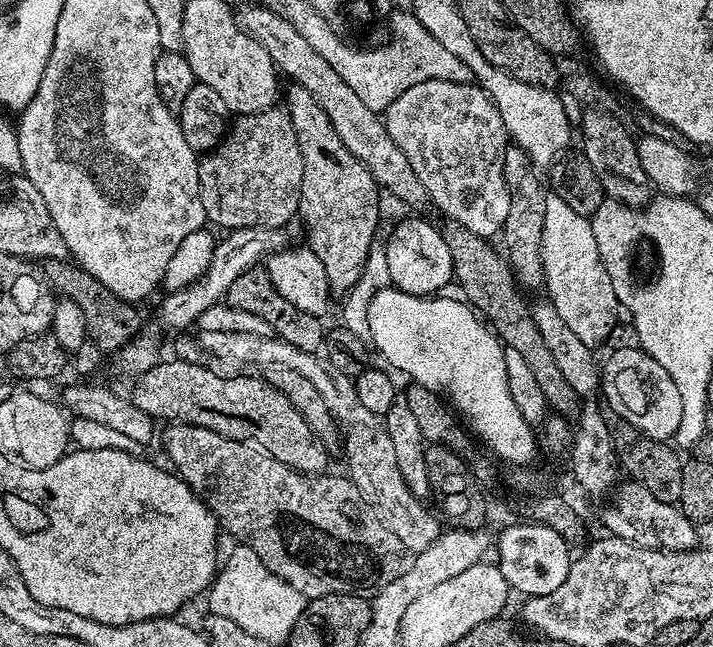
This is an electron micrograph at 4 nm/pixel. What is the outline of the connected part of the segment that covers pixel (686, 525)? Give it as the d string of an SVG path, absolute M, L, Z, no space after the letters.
M635 482L627 483L621 483L615 489L616 497L604 512L604 524L608 527L605 529L611 535L643 548L662 548L665 552L690 552L697 547L697 525L688 520L677 505L658 502L658 498L654 498L654 494L646 490L646 486Z

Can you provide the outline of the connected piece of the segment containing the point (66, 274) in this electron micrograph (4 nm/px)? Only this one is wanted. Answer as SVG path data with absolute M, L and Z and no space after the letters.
M50 260L47 261L46 267L46 279L51 284L53 293L59 294L63 299L74 301L80 307L84 315L84 328L88 331L88 340L100 347L104 354L119 352L124 344L136 337L142 327L142 321L129 301L118 298L110 290L106 290L106 286L98 282L98 278L94 278L85 268L75 263Z

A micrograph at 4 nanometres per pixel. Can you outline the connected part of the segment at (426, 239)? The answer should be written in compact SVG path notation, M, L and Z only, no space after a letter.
M420 218L400 221L385 241L386 262L389 263L391 285L401 292L415 296L435 295L442 286L451 283L454 276L450 249L443 238L443 231Z

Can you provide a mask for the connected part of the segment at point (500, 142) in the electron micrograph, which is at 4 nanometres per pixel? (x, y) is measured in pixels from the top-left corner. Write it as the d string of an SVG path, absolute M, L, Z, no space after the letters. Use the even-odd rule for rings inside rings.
M423 80L407 88L397 100L390 102L390 106L382 113L382 117L386 130L389 131L398 148L406 154L407 161L414 168L414 174L418 174L419 181L428 191L429 201L432 204L436 203L445 212L444 216L447 219L460 223L466 230L473 231L474 234L485 238L492 238L495 232L497 235L503 229L506 214L510 214L510 194L506 190L506 182L504 181L504 163L506 162L506 150L510 146L510 137L506 126L502 122L502 114L498 114L498 106L494 106L494 102L479 84L475 82L463 84L453 80Z

